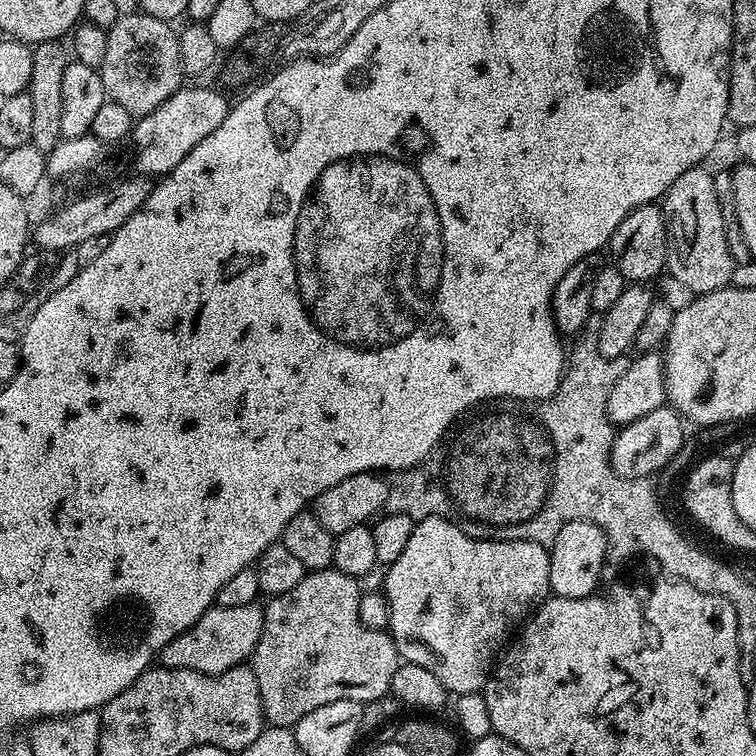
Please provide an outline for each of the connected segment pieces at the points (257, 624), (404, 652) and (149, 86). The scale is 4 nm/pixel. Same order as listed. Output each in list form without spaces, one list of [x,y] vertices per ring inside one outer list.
[[[259,603],[208,608],[206,614],[194,622],[194,626],[178,634],[174,642],[166,642],[158,657],[159,667],[198,670],[198,674],[211,676],[222,674],[234,666],[251,661],[252,651],[256,649],[258,638],[262,634],[263,621],[264,609]]]
[[[441,516],[415,521],[406,550],[402,550],[402,555],[393,564],[387,565],[385,572],[388,573],[382,585],[390,614],[387,631],[396,644],[401,661],[430,670],[450,694],[479,693],[514,629],[549,595],[548,554],[547,547],[527,538],[475,540],[457,524]]]
[[[139,10],[119,15],[107,29],[106,58],[98,70],[107,99],[130,110],[133,118],[151,114],[185,83],[182,57],[178,54],[178,32],[167,20],[159,20]]]

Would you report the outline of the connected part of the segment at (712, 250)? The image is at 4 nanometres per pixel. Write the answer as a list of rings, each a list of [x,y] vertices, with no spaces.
[[[701,166],[686,170],[662,197],[664,226],[668,230],[667,271],[694,294],[727,288],[732,283],[734,261],[726,242],[722,210],[714,190],[714,175]]]

